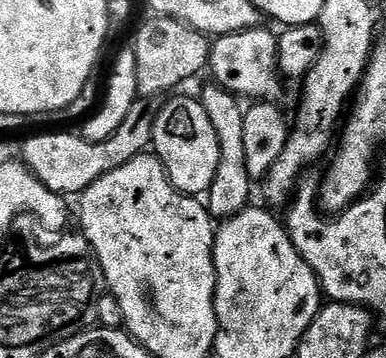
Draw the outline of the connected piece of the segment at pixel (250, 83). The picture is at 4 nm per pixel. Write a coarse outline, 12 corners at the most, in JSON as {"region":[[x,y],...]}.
{"region":[[260,26],[210,45],[214,83],[280,99],[279,38]]}

